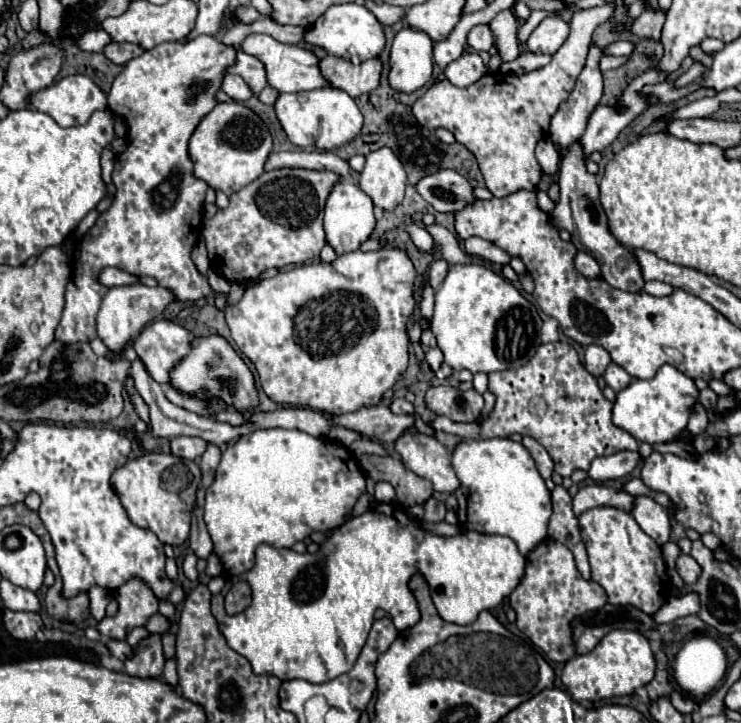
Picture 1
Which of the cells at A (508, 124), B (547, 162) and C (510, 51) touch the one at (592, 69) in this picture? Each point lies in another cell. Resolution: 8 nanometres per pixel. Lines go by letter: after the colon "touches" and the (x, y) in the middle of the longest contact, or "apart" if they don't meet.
A: touches (571, 92)
B: touches (555, 145)
C: apart

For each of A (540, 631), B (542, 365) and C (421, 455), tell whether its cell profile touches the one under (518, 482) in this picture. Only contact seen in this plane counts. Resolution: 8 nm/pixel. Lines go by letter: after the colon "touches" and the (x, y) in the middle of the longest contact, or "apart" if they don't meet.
A: touches (536, 545)
B: touches (494, 436)
C: touches (455, 473)

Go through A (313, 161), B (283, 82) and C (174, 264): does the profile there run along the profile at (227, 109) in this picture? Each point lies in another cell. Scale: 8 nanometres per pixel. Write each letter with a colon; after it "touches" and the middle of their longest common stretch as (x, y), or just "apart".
A: touches (266, 160)
B: apart
C: touches (190, 155)

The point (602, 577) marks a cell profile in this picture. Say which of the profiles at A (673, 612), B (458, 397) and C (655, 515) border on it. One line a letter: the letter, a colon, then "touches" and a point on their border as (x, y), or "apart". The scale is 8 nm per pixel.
A: touches (662, 605)
B: apart
C: touches (643, 530)

